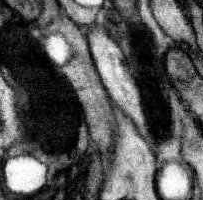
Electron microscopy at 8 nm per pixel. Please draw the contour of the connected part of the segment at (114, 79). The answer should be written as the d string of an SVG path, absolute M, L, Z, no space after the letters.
M94 24L86 30L86 38L88 38L88 44L90 44L90 52L92 52L92 60L96 64L96 70L100 74L100 80L104 84L104 88L108 90L108 96L110 100L120 106L120 110L124 110L124 114L128 114L132 118L132 122L136 124L136 128L142 132L144 138L148 140L154 140L150 128L148 128L148 120L146 120L146 114L144 114L144 106L142 106L142 94L140 94L140 88L136 86L136 80L132 78L128 66L126 66L126 58L124 58L124 52L120 50L120 46L116 44L116 40L110 36L110 32L106 30L104 24Z

